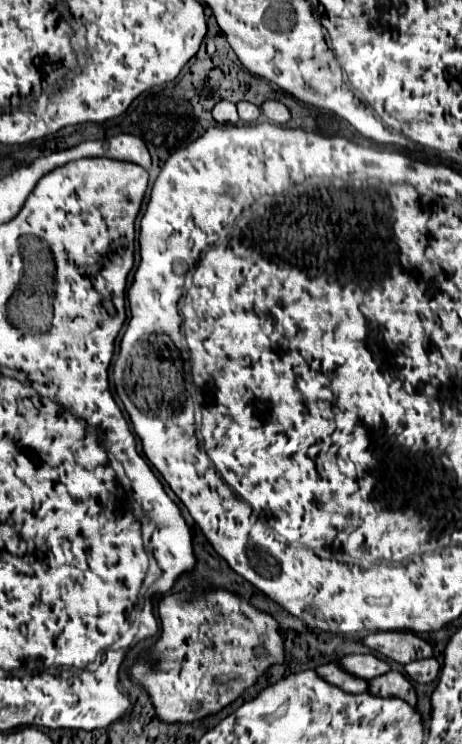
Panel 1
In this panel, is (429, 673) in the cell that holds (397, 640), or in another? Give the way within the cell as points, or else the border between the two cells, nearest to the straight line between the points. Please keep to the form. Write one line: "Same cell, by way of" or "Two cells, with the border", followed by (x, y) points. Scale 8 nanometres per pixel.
Two cells, with the border (404, 665), (407, 665), (408, 663), (413, 663), (414, 661), (420, 659), (427, 659), (434, 656)

